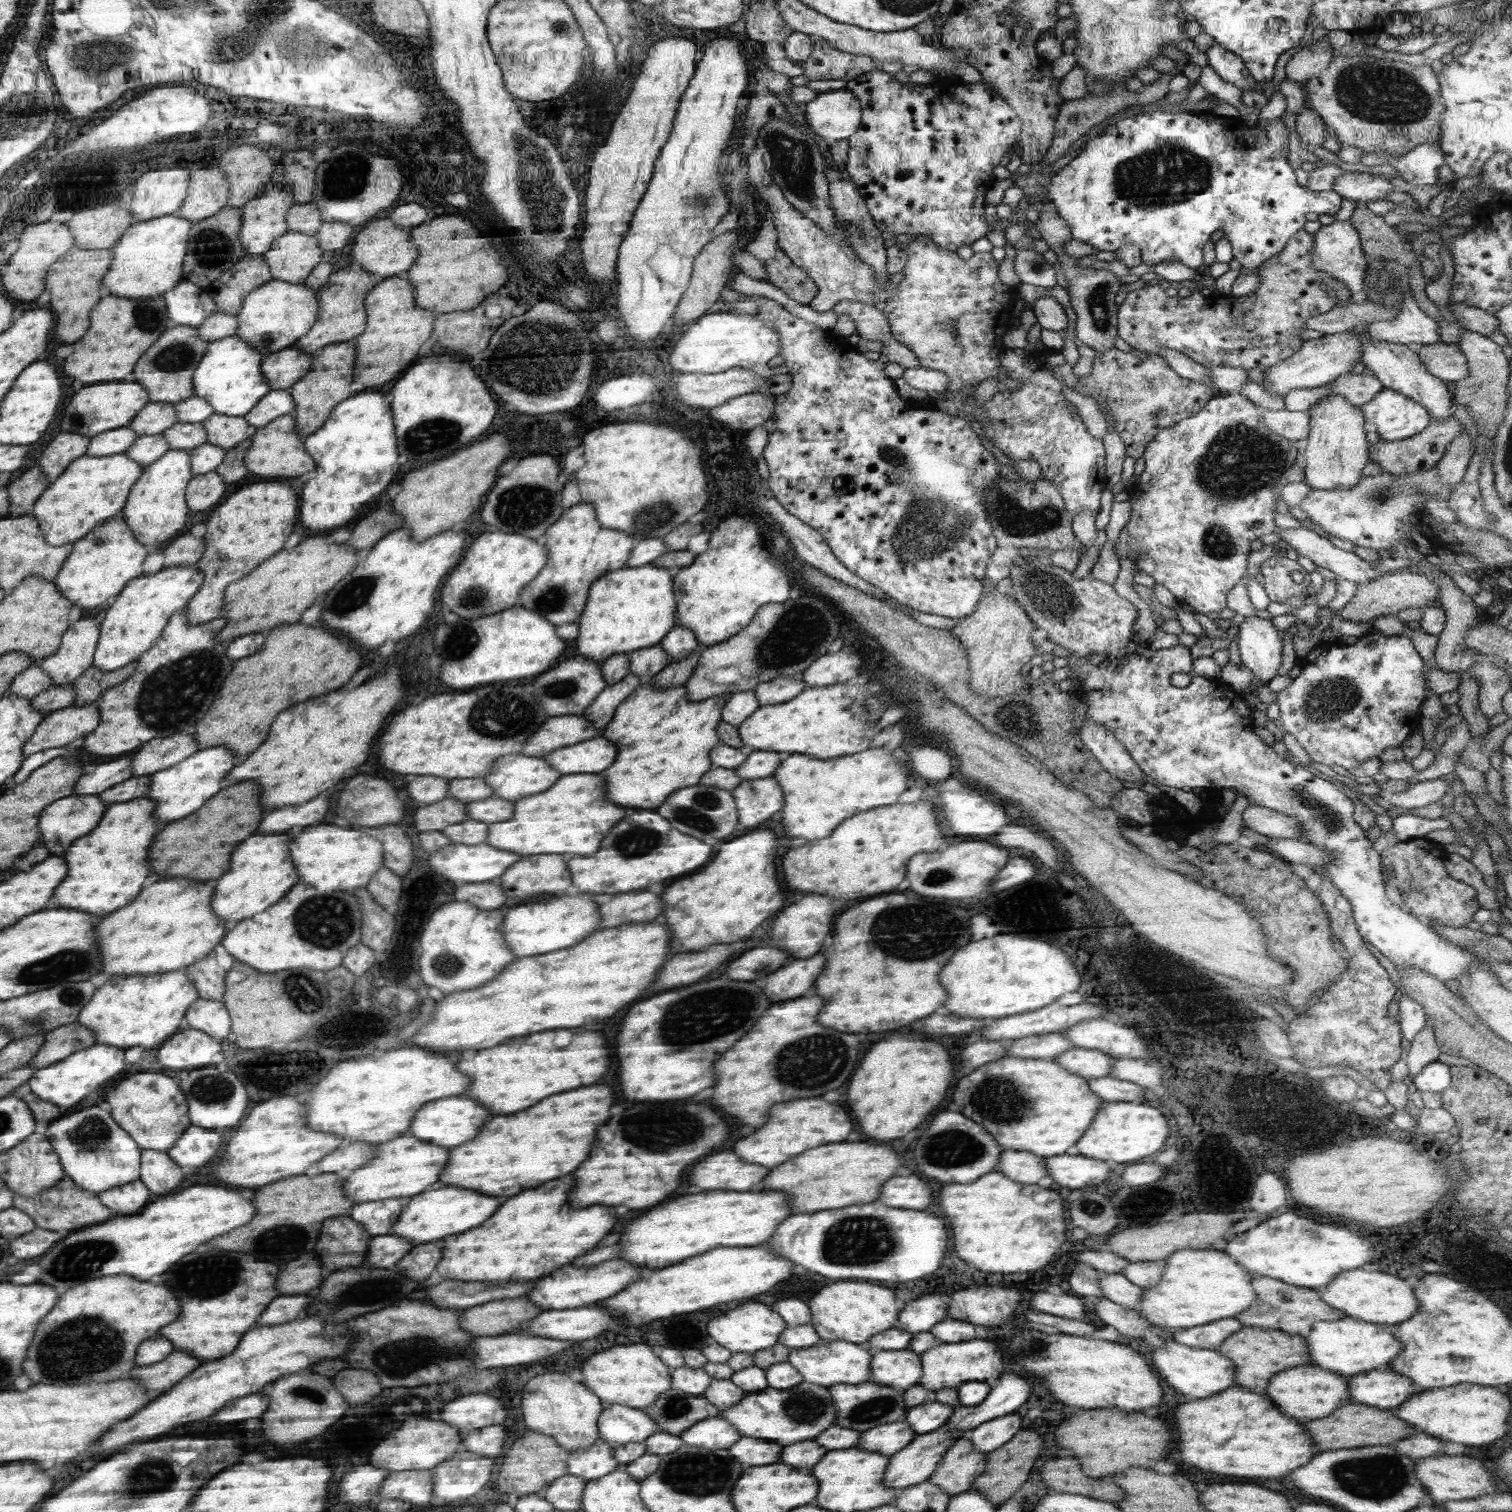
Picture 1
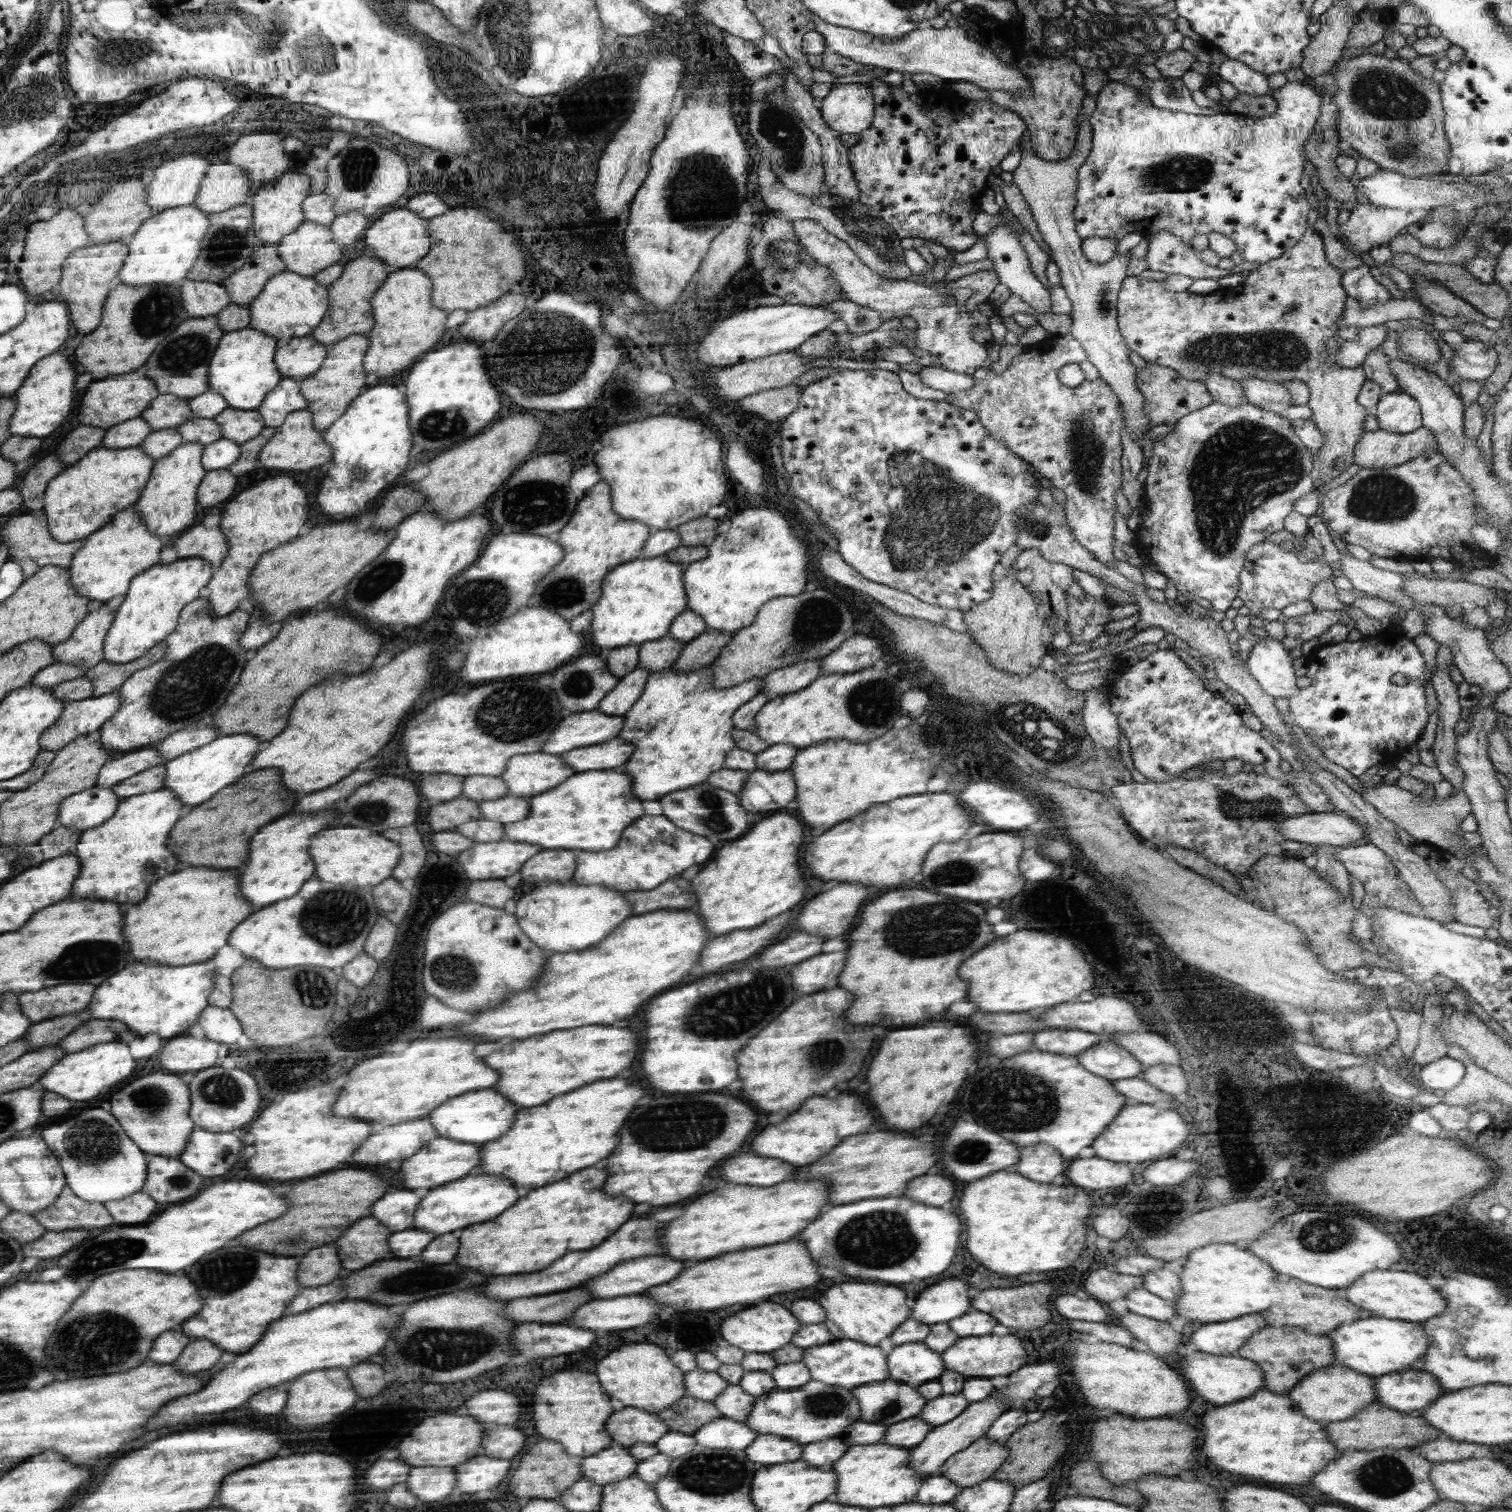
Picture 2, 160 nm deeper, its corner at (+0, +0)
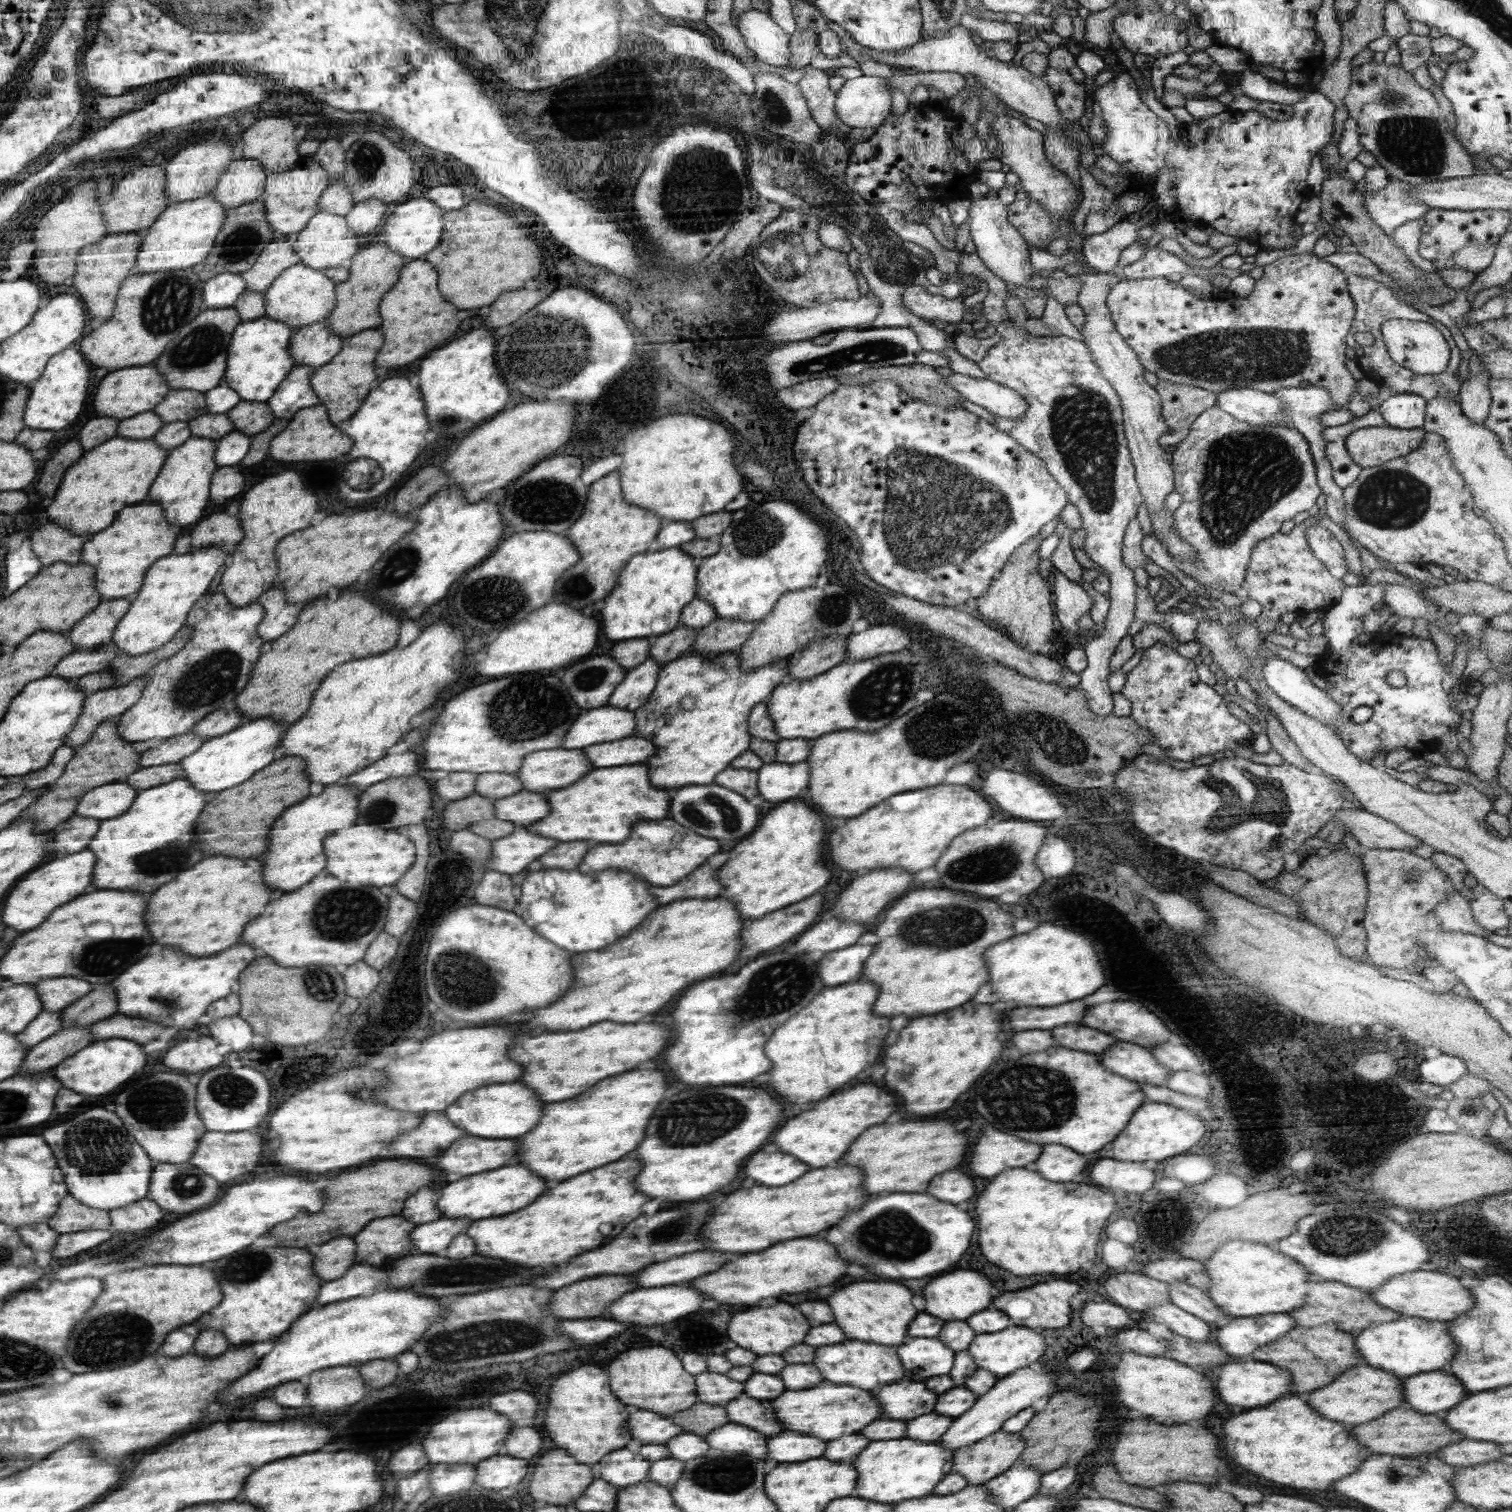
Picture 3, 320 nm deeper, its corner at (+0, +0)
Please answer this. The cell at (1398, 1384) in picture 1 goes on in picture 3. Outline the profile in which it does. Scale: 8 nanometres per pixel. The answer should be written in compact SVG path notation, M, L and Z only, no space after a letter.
M1426 1372L1416 1374L1404 1380L1402 1384L1404 1400L1418 1412L1434 1414L1442 1410L1450 1410L1468 1398L1468 1392L1460 1382L1456 1384L1454 1376L1442 1372Z

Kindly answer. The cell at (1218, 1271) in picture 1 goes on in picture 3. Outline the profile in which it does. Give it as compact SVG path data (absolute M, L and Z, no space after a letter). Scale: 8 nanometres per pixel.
M1228 1242L1214 1252L1210 1260L1203 1262L1210 1277L1208 1296L1233 1317L1252 1317L1262 1314L1278 1314L1296 1310L1306 1302L1309 1288L1309 1272L1276 1250L1256 1242Z

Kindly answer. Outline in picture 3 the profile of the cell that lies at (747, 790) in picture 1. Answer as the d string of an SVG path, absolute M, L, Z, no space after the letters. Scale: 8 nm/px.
M806 761L763 764L757 771L760 800L780 804L786 800L806 798L810 778L810 767Z

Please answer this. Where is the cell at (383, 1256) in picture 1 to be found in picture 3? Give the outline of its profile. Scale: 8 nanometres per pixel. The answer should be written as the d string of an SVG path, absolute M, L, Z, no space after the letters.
M440 1218L436 1222L426 1222L418 1226L416 1232L410 1233L413 1240L414 1254L426 1253L446 1257L446 1249L452 1240L468 1228L470 1220L448 1220Z

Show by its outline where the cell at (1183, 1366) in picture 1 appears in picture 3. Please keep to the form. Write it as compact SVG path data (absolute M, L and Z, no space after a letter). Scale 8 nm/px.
M1231 1357L1215 1372L1216 1375L1211 1380L1216 1384L1215 1391L1218 1392L1218 1396L1226 1404L1244 1406L1244 1408L1258 1408L1258 1406L1268 1406L1270 1402L1278 1400L1281 1396L1294 1394L1291 1389L1290 1372L1267 1362L1260 1362L1252 1358Z

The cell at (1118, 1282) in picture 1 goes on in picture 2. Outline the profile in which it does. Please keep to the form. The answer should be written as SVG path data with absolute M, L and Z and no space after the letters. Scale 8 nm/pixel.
M1144 1288L1131 1290L1124 1299L1128 1310L1146 1318L1168 1323L1177 1315L1175 1306L1170 1301L1160 1298Z

